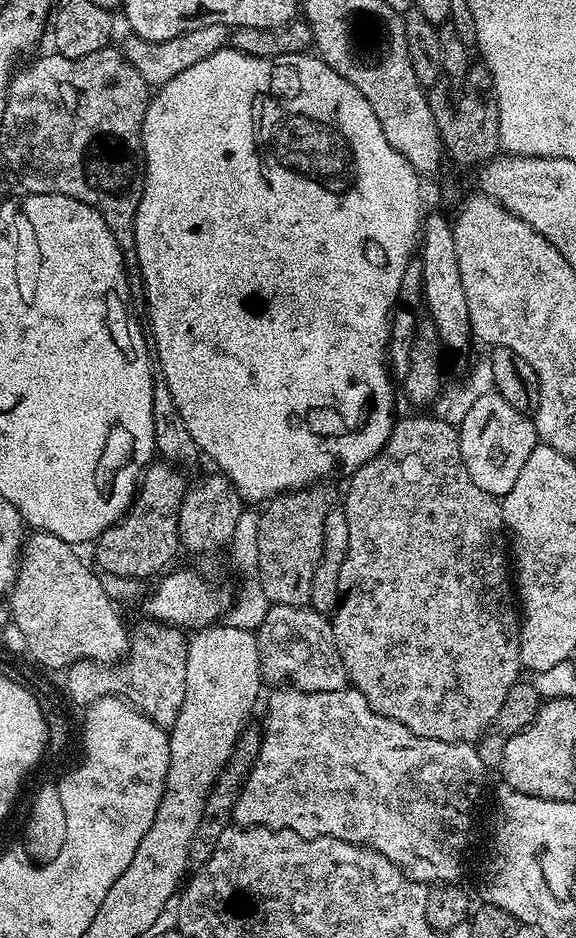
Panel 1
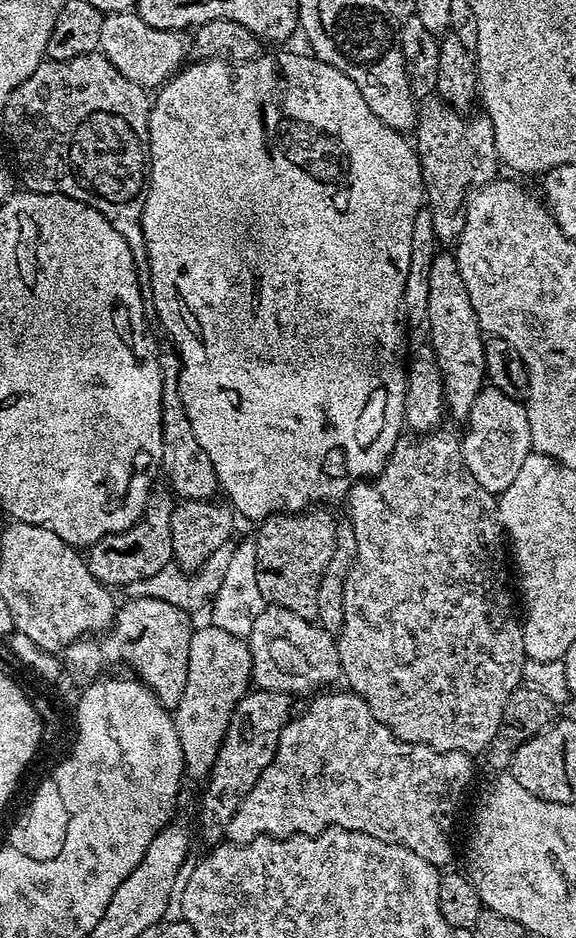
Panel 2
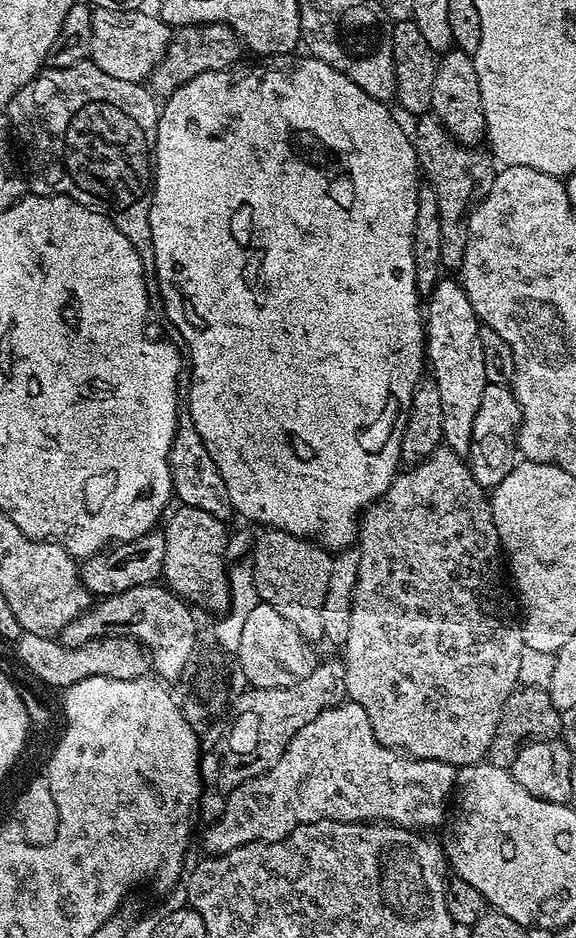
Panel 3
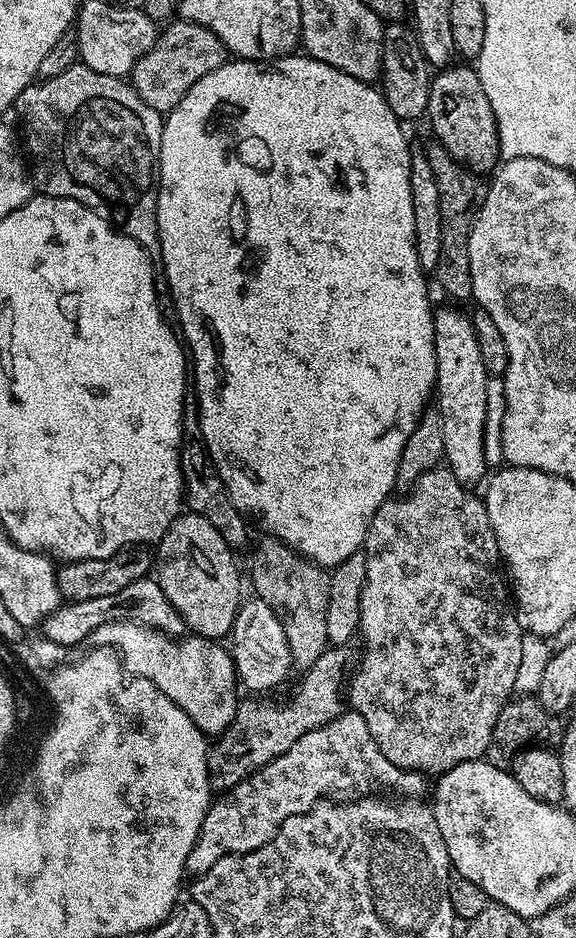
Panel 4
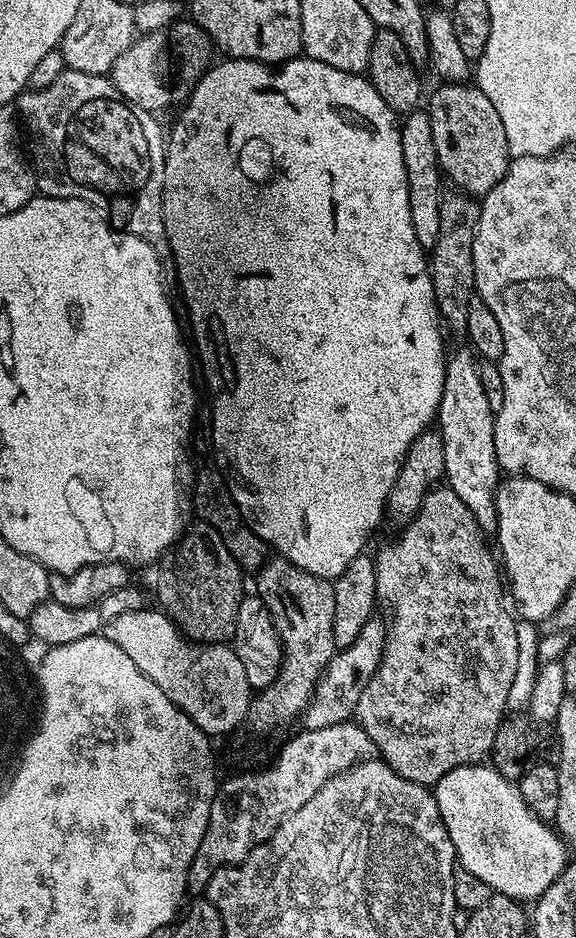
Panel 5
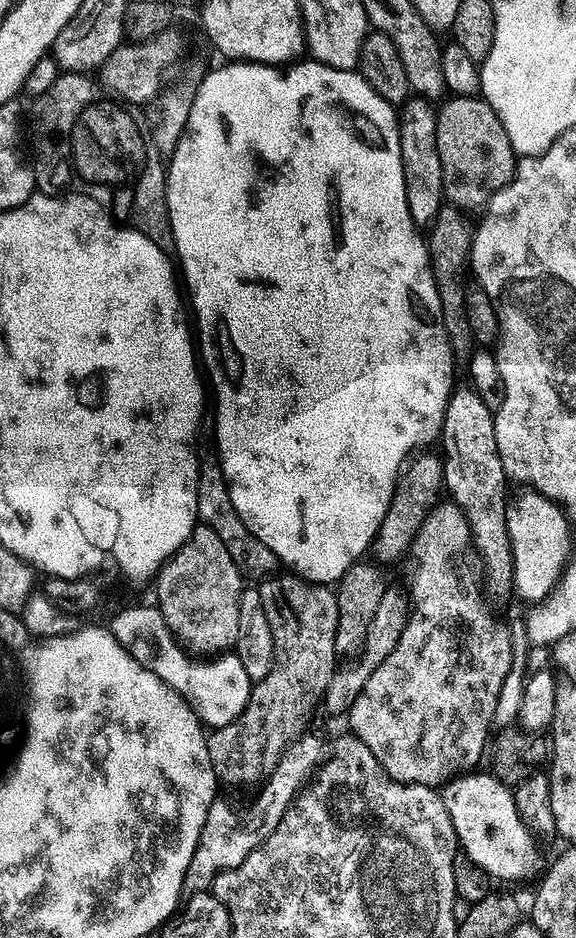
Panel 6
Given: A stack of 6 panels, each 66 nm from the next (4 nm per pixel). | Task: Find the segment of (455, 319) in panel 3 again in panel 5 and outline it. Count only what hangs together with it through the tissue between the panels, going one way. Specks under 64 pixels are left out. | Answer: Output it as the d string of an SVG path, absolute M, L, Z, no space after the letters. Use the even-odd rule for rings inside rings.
M464 348L453 356L451 353L444 366L444 390L438 413L438 431L444 447L444 480L470 506L470 514L474 514L480 531L492 534L496 531L496 485L502 479L494 450L496 414L490 410L486 390L482 390L477 357Z

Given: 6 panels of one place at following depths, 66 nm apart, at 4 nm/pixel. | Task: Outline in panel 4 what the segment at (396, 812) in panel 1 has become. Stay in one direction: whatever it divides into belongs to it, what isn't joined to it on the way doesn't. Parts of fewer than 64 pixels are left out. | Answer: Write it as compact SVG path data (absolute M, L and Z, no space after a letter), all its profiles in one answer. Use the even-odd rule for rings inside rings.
M355 710L343 712L334 722L322 726L318 730L310 730L310 734L302 734L286 754L274 758L265 768L238 782L233 788L217 795L213 803L208 806L208 813L200 827L198 838L194 842L194 850L190 850L190 858L186 858L186 872L189 877L195 878L206 874L214 862L223 856L235 856L246 852L258 850L270 838L278 834L278 830L286 818L302 815L317 804L327 801L329 798L360 798L377 784L380 788L393 788L404 798L420 798L423 792L429 791L430 784L425 773L406 772L403 768L394 766L382 750L374 742L370 730L366 727L364 719Z

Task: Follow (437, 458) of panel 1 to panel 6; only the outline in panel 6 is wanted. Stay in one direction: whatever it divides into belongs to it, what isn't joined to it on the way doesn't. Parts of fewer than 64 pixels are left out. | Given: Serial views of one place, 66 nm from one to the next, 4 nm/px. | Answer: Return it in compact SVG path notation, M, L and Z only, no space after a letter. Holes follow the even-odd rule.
M440 502L435 508L429 508L428 517L422 522L416 535L416 541L412 543L411 551L413 553L420 552L420 566L416 572L416 582L412 588L410 587L411 593L414 596L416 594L420 601L417 604L415 601L414 607L411 609L406 622L406 630L402 630L402 638L398 638L398 646L394 646L394 650L386 658L386 662L382 662L382 666L378 666L378 670L374 670L374 674L370 674L366 686L362 686L362 694L358 694L358 698L348 709L346 719L348 719L349 726L352 727L349 728L351 735L357 736L370 750L370 754L374 754L374 758L378 758L378 762L387 776L403 784L421 784L427 788L439 789L448 781L455 780L457 776L471 773L479 765L476 763L483 756L485 759L486 750L484 754L484 747L487 744L489 747L490 744L488 731L492 732L494 728L492 719L495 706L498 703L498 696L501 693L506 674L510 671L512 646L509 631L503 625L501 627L484 609L485 597L482 595L482 588L478 583L478 572L474 567L472 535L460 507L451 502Z

